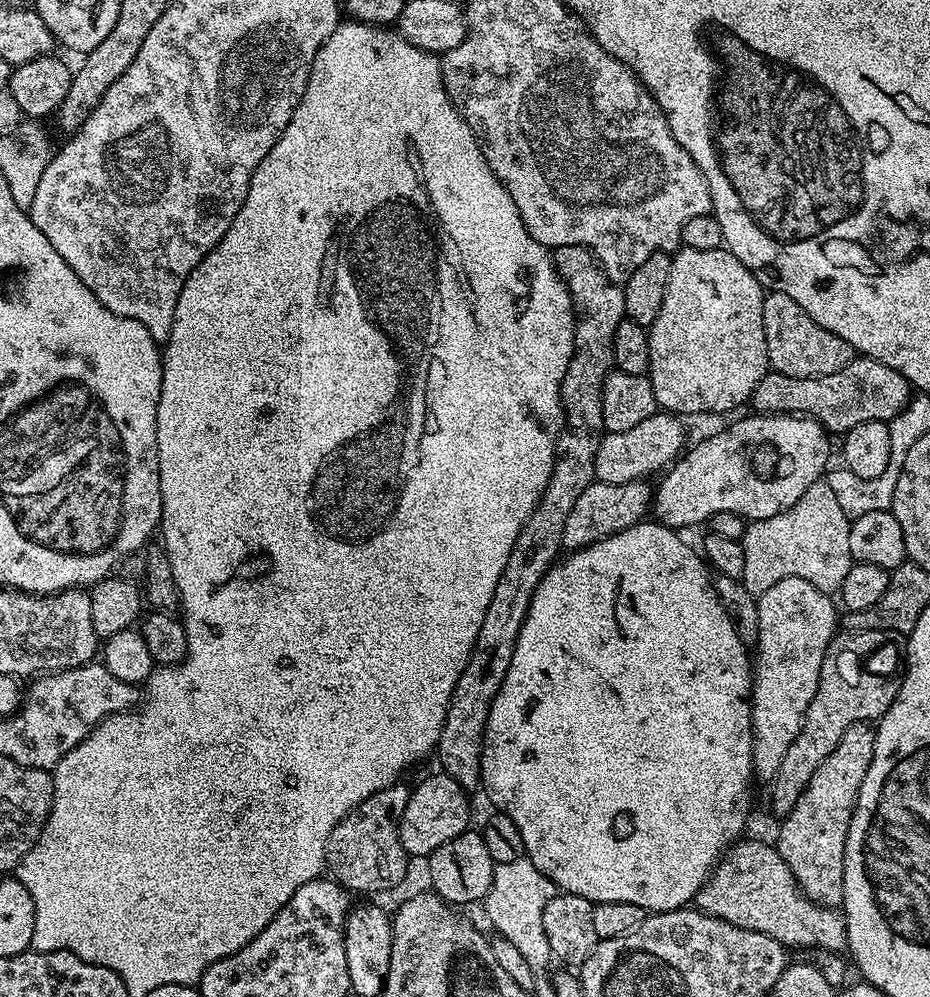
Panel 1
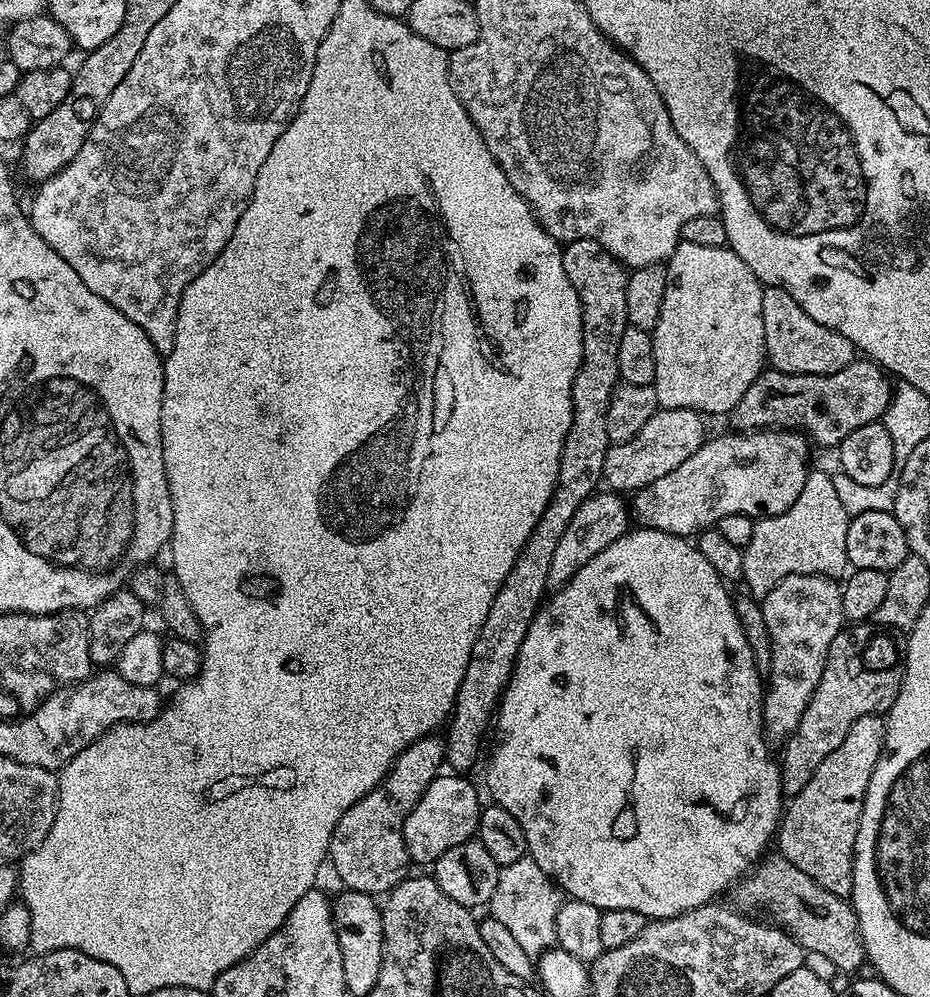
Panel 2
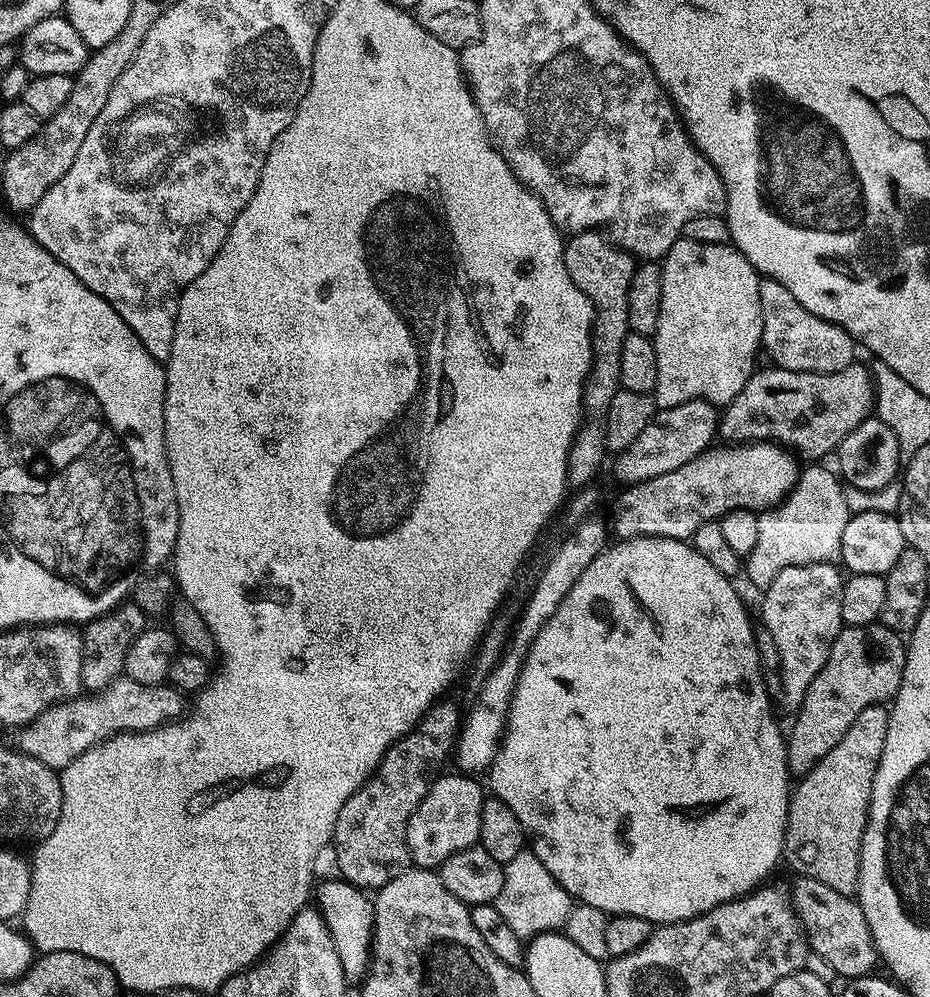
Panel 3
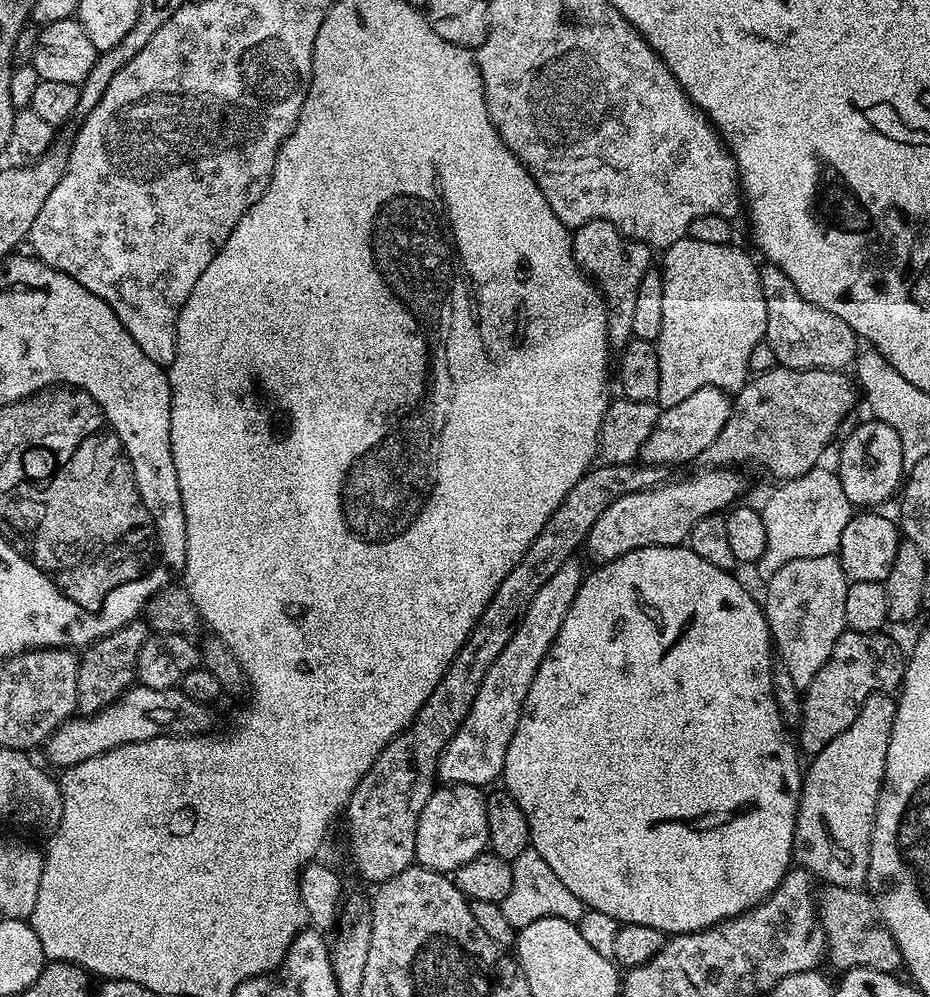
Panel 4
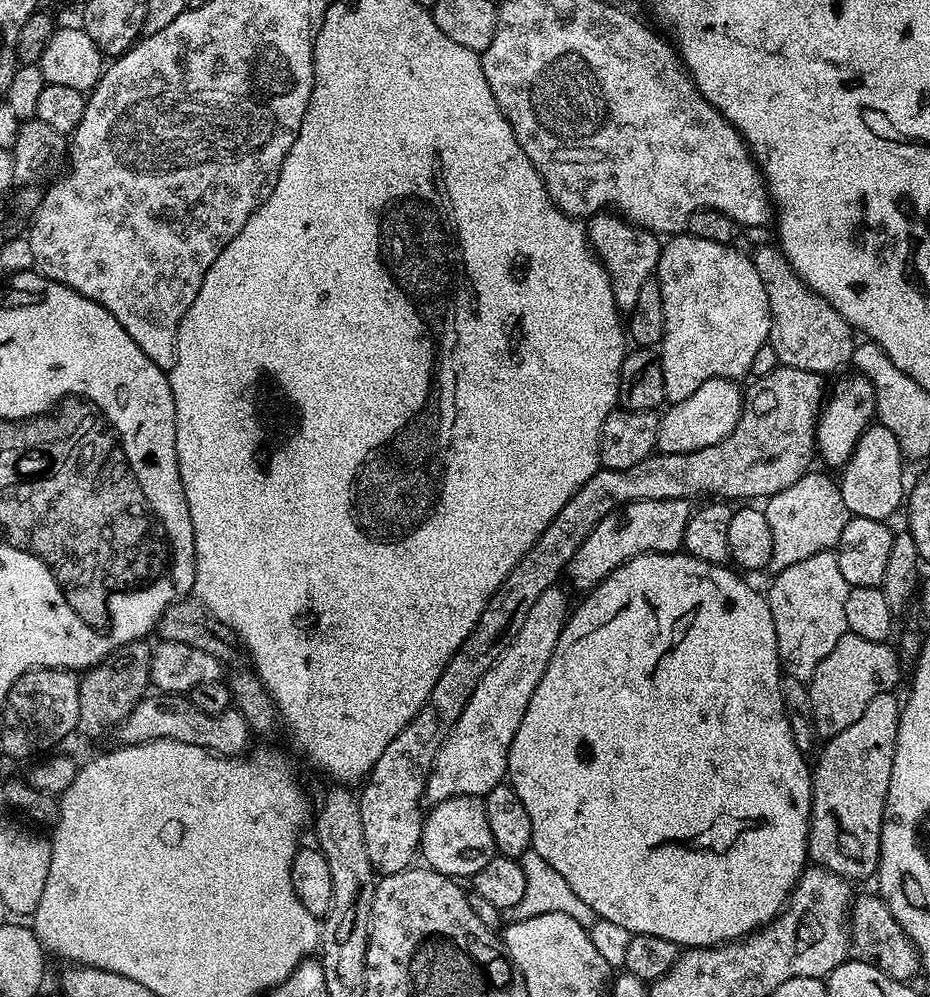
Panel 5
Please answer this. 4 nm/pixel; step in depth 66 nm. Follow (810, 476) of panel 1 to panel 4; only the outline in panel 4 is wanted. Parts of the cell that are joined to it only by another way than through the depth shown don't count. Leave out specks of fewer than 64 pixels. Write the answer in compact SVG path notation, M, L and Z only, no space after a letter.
M710 467L700 471L704 472L698 473L697 476L688 476L685 480L672 478L656 488L626 494L618 498L618 502L610 502L610 506L602 510L598 522L594 522L590 530L586 552L589 552L596 562L607 562L622 558L622 554L635 548L683 545L690 530L698 522L702 522L702 518L731 509L744 492L744 476L740 473L743 471L736 468Z

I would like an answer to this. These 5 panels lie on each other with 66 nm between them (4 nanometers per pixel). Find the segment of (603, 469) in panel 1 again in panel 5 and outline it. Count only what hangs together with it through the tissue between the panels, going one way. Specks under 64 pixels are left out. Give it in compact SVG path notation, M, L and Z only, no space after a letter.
M710 378L690 394L682 402L665 407L660 416L656 447L666 454L686 454L694 450L702 450L706 446L714 446L714 442L722 442L740 417L740 407L744 404L741 385L726 378Z

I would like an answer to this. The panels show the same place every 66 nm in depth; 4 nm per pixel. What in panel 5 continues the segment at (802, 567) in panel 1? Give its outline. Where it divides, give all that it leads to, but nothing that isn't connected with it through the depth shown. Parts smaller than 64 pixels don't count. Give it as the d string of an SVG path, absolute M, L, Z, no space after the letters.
M815 470L805 472L794 486L786 486L786 490L767 497L763 510L770 522L770 534L774 534L774 554L767 566L772 574L794 566L794 562L802 562L802 558L810 558L810 554L835 549L850 518L839 483Z

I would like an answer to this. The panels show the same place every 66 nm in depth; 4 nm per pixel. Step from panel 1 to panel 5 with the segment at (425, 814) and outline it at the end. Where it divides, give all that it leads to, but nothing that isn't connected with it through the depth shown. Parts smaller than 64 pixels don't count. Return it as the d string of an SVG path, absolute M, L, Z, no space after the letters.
M455 796L440 804L431 805L432 813L423 817L420 826L419 855L423 863L438 874L453 878L471 878L496 857L494 834L490 834L490 822L486 822L484 801L479 796Z

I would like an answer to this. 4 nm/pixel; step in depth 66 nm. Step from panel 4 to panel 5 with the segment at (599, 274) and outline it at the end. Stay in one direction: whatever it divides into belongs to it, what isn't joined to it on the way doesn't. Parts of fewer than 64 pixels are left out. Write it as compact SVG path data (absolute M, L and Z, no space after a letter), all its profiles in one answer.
M611 210L587 217L586 231L592 251L600 259L600 265L610 278L616 307L621 313L632 313L634 302L638 302L638 294L642 291L642 286L646 286L646 282L653 279L656 263L660 261L661 237L655 232L647 232L645 228L631 224L629 220Z

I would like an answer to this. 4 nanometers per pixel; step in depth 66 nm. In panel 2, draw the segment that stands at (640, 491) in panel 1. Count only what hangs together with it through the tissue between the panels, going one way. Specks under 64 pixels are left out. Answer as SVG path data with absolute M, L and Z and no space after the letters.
M597 490L574 510L574 518L570 518L570 526L558 538L558 546L554 549L554 562L550 562L549 589L555 590L563 586L594 554L602 554L610 542L622 538L630 528L630 508L625 497L611 490Z

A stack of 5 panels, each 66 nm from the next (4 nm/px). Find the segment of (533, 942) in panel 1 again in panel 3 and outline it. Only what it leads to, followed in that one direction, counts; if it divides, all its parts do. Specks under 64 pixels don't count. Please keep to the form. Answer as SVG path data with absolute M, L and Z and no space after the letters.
M530 850L520 852L518 858L510 858L510 862L504 865L502 890L498 890L498 898L494 903L498 914L502 914L502 918L506 918L508 925L514 929L514 934L522 938L533 938L541 932L563 929L574 907L571 894Z

